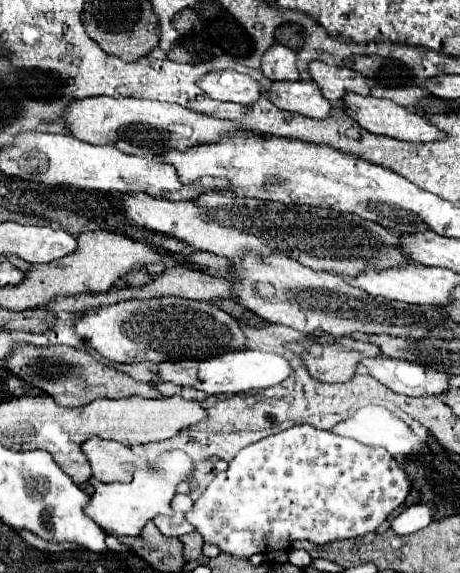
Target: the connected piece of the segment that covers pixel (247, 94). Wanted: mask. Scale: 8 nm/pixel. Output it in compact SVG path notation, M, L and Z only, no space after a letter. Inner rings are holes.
M215 71L207 73L205 77L199 79L199 87L217 101L231 101L231 103L241 103L241 105L251 105L263 95L261 85L237 71Z

